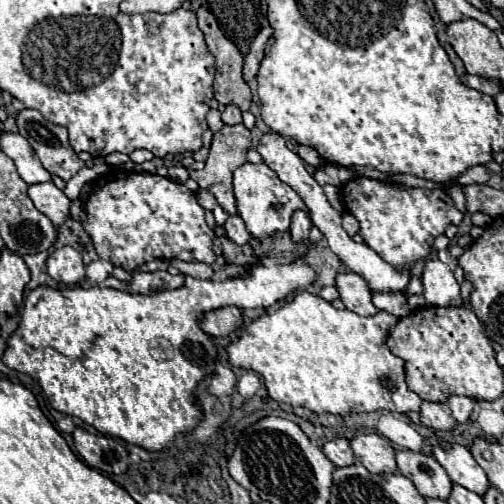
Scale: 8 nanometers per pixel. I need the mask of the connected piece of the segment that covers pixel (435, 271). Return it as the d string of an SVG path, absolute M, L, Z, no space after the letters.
M428 259L422 271L424 297L434 307L462 307L460 285L454 279L450 267L440 259Z

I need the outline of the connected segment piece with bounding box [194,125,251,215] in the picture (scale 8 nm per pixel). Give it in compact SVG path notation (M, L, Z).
M224 125L218 133L214 133L212 139L212 147L210 147L210 155L206 159L206 167L202 171L194 171L196 173L196 183L210 191L218 205L228 213L228 215L236 215L236 199L234 199L234 191L232 191L232 173L234 169L238 169L240 165L246 163L246 155L251 147L251 132L244 125Z

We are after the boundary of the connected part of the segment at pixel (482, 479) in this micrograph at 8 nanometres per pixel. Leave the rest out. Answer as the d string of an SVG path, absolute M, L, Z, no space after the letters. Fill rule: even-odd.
M454 443L454 445L436 445L432 449L432 455L436 457L436 461L446 469L446 473L450 475L450 479L478 495L484 495L486 489L490 487L488 477L484 473L484 469L474 461L472 453Z

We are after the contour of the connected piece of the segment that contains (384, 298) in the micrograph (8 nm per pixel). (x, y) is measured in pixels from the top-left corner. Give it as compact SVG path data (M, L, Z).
M372 293L372 301L378 309L382 309L382 311L386 311L386 313L398 317L398 319L402 319L410 313L410 309L406 305L406 299L400 293L386 293L386 295Z

